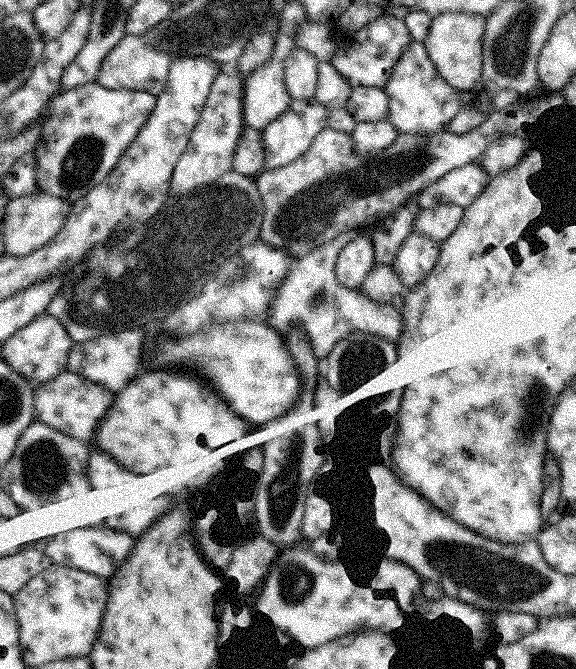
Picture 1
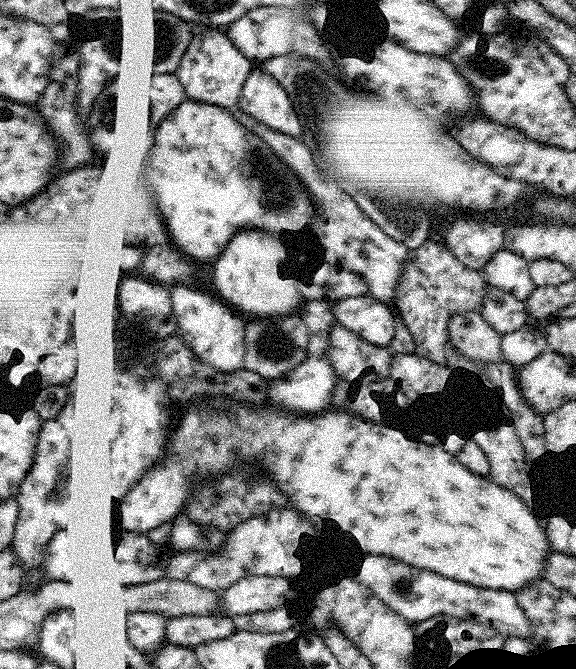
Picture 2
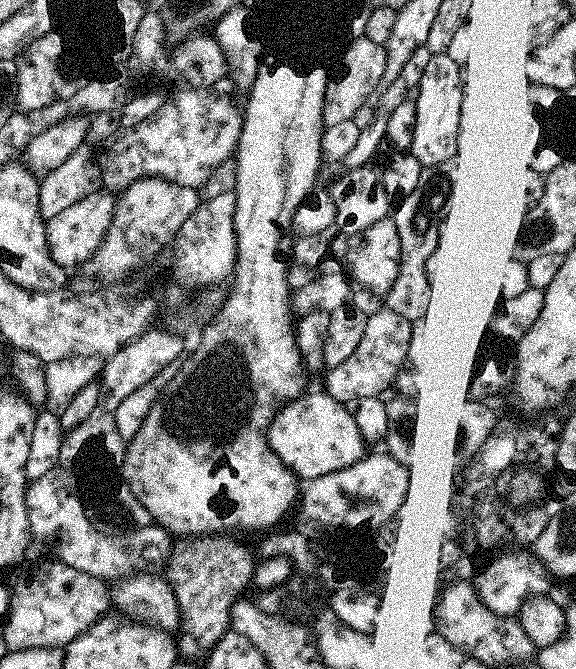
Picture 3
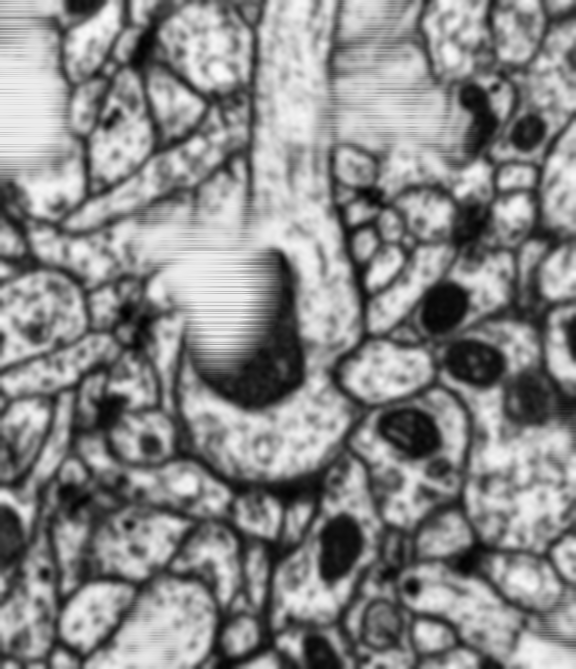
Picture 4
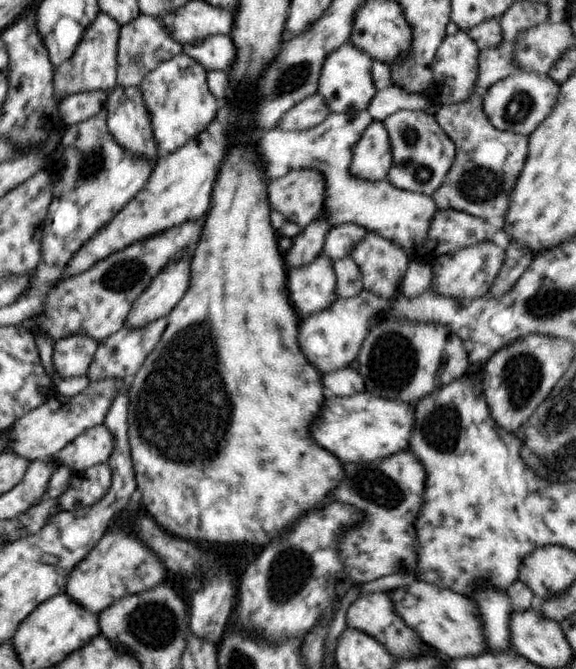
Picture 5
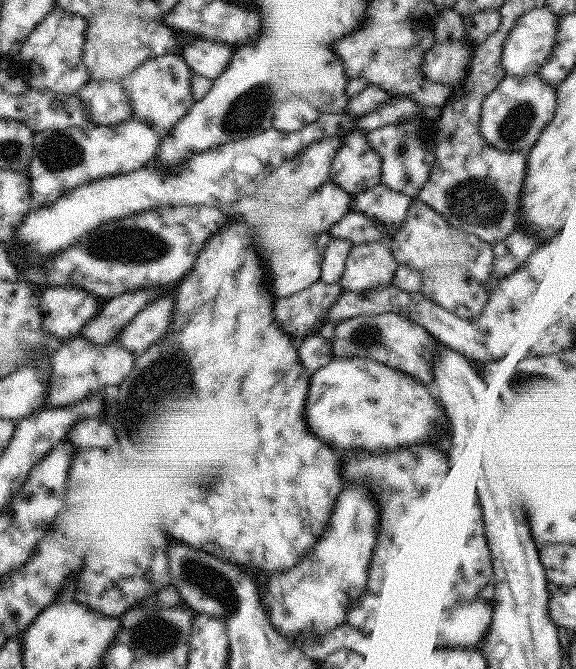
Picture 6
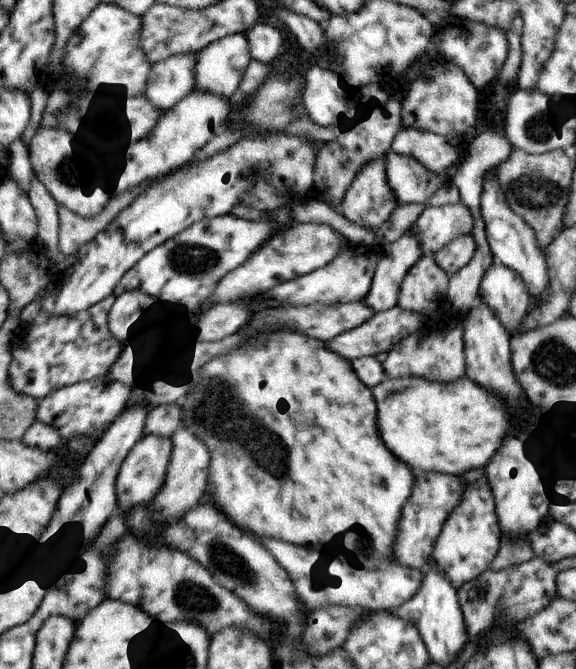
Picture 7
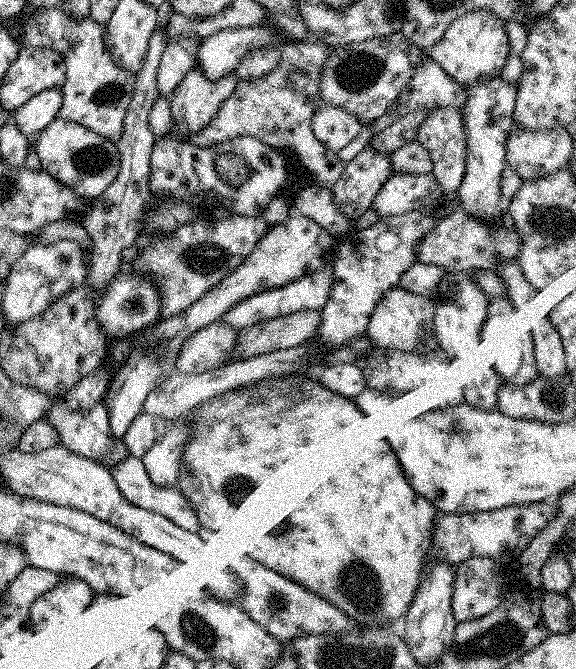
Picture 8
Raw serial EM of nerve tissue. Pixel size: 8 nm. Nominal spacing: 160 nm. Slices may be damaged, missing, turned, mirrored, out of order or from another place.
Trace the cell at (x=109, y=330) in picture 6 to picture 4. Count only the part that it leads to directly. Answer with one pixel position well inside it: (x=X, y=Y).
(x=219, y=205)

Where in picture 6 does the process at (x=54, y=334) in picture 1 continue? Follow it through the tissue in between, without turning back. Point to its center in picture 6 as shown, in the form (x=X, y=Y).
(x=65, y=310)

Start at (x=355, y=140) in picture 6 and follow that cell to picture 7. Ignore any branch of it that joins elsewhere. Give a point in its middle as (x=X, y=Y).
(x=410, y=181)

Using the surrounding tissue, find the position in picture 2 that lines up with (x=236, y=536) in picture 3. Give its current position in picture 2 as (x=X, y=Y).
(x=146, y=241)

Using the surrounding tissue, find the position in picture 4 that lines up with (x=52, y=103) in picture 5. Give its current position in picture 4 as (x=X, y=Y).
(x=74, y=58)

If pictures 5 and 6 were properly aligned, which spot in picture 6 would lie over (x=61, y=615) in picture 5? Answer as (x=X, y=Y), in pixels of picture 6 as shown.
(x=58, y=629)

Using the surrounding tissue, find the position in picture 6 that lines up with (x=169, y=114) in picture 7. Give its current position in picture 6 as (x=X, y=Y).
(x=123, y=115)

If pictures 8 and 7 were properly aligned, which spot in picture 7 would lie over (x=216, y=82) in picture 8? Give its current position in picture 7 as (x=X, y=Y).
(x=230, y=78)

